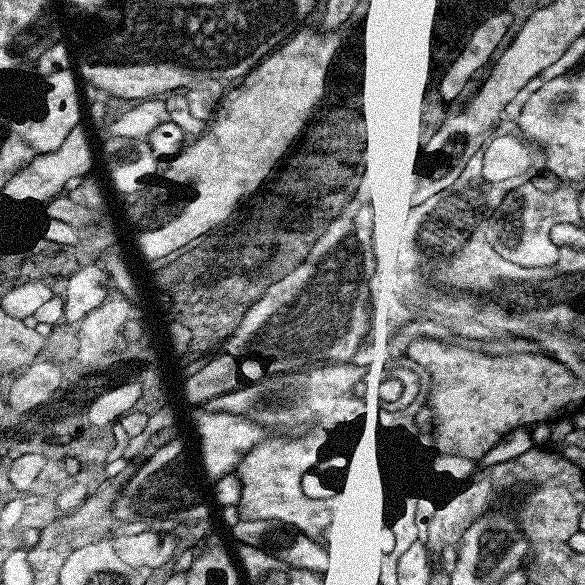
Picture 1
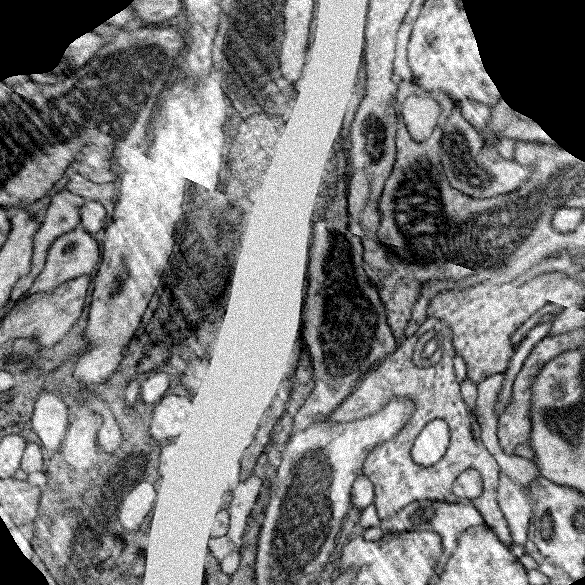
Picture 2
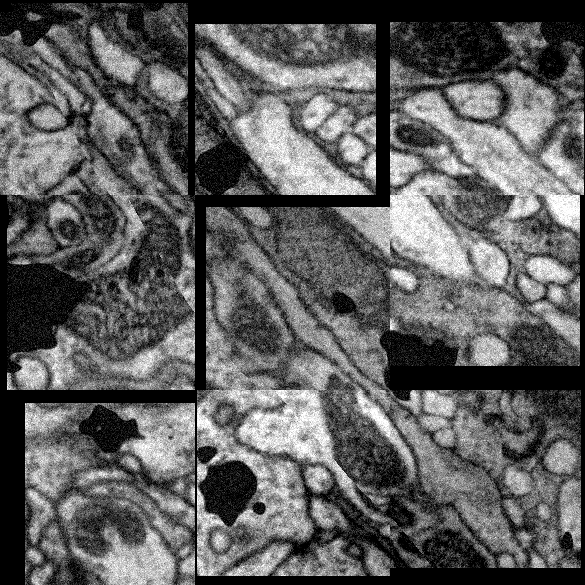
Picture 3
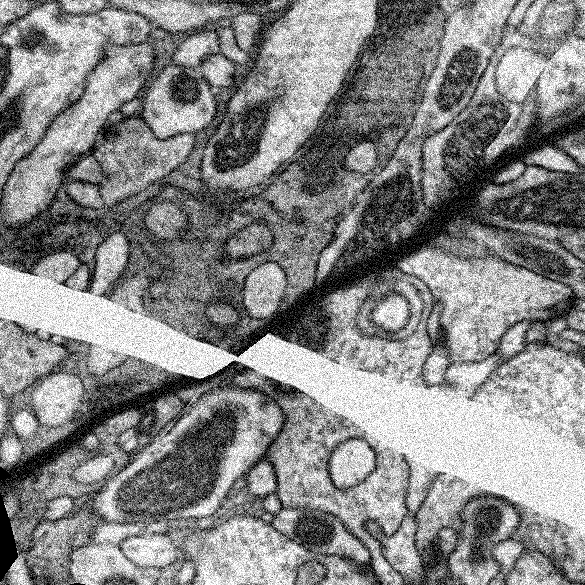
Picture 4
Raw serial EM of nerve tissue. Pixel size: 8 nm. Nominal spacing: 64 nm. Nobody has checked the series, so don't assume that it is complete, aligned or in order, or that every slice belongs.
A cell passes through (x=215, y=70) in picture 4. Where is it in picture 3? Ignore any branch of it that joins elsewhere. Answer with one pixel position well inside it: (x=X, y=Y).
(x=352, y=150)

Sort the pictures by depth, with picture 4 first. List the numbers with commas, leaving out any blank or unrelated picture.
4, 1, 2, 3

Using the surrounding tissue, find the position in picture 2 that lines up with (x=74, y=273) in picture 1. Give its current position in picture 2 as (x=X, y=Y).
(x=30, y=410)

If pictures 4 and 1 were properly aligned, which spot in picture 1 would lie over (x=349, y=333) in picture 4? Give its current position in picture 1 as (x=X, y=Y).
(x=334, y=398)

